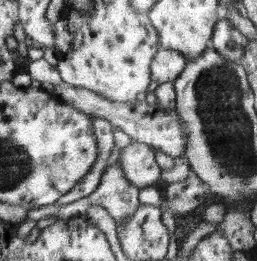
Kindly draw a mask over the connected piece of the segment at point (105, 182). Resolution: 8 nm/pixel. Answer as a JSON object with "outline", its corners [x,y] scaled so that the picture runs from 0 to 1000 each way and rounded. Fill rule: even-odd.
{"outline":[[[463,609],[412,648],[385,720],[327,759],[339,785],[385,785],[424,805],[459,862],[525,824],[549,785],[545,720],[486,678]]]}

